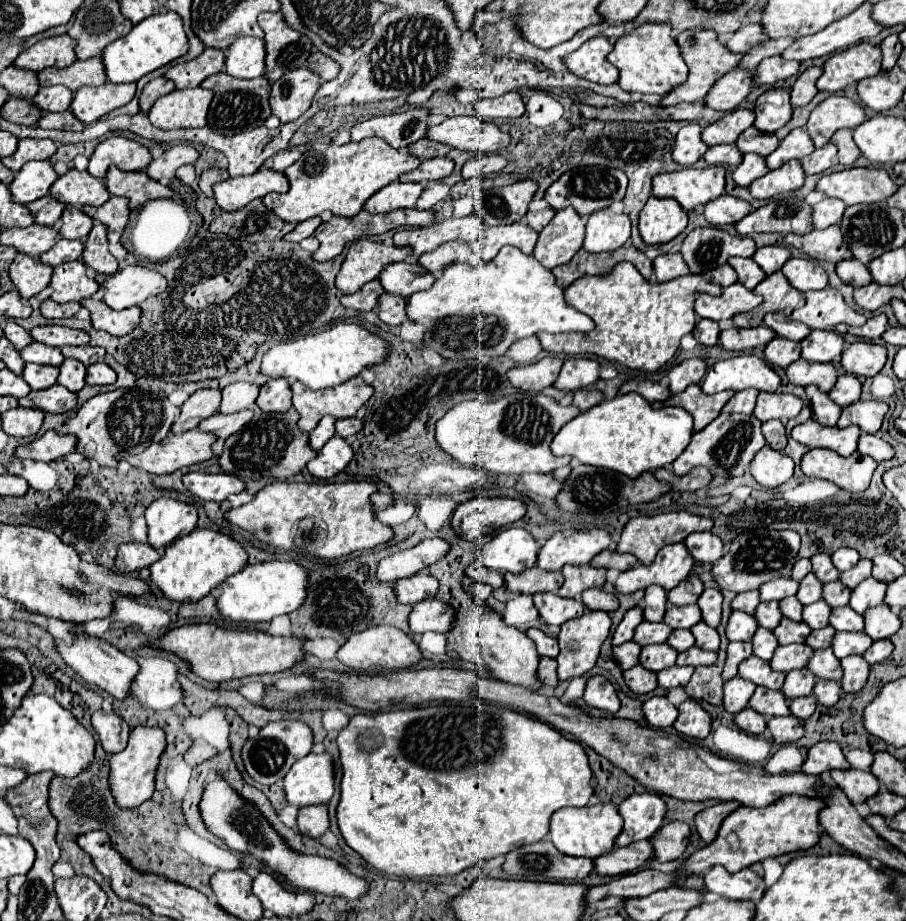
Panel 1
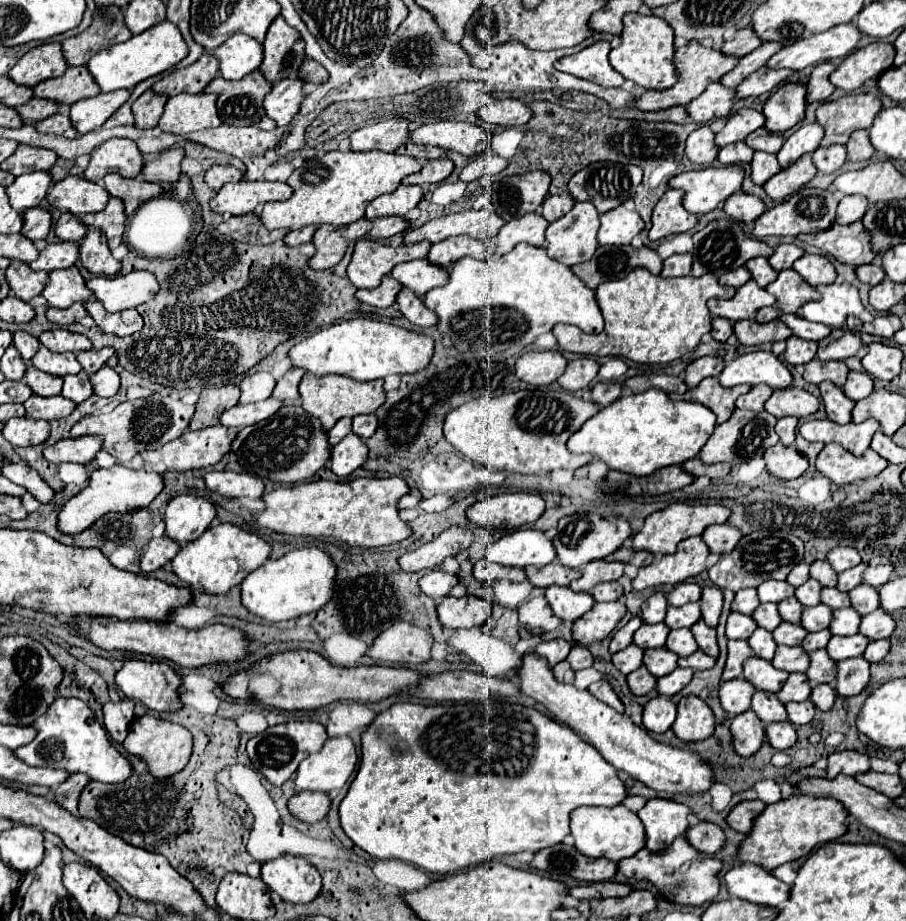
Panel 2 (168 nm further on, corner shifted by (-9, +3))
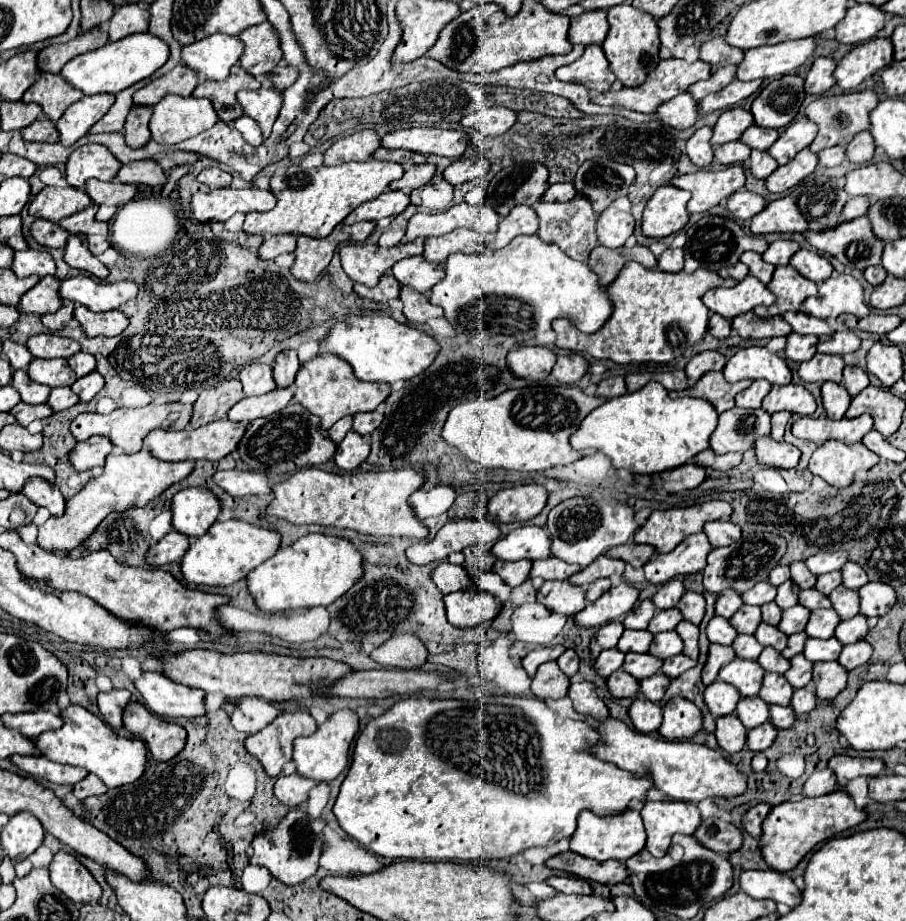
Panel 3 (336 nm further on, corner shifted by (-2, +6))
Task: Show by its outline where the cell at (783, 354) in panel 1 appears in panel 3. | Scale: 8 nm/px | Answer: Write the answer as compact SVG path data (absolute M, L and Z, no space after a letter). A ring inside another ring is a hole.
M789 333L787 335L787 347L785 355L797 363L809 361L815 355L817 347L817 337L815 335L799 335L799 333Z

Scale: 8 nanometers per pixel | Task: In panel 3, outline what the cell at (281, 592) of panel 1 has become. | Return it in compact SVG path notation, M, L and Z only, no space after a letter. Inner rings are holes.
M305 535L287 549L279 549L271 559L255 567L247 575L249 593L263 613L277 613L271 609L309 609L329 605L341 597L361 577L361 555L347 541L325 535Z

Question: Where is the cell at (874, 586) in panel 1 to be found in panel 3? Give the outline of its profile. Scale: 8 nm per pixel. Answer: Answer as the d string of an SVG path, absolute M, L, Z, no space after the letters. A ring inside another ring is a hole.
M839 585L835 591L831 591L829 599L841 619L851 619L853 615L859 613L859 593L855 589L847 589Z

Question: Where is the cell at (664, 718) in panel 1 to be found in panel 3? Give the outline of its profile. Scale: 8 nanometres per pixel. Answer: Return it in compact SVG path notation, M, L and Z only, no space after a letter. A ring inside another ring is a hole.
M637 697L629 707L629 717L639 733L651 733L657 731L663 723L663 709L659 703Z

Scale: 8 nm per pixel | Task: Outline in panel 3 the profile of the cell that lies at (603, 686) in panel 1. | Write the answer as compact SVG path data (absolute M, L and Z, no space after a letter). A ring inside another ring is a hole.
M581 681L581 683L571 683L569 687L569 697L573 701L573 707L577 713L591 715L599 721L609 717L609 707L603 703L603 699L597 695L595 685Z

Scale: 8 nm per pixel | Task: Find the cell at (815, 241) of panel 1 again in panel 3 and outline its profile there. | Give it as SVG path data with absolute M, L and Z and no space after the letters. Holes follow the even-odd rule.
M859 217L827 231L807 231L805 239L821 253L837 257L843 265L865 269L881 263L883 241L875 239L869 219Z

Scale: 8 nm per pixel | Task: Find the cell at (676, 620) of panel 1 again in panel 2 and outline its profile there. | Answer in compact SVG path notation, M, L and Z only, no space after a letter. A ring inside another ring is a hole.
M686 604L680 608L668 608L664 624L668 628L690 628L694 622L700 620L700 606L698 604Z

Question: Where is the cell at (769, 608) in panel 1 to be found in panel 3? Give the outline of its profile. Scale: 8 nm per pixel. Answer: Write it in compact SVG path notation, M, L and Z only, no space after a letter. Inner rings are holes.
M743 605L729 621L735 625L737 633L755 633L761 623L761 607Z

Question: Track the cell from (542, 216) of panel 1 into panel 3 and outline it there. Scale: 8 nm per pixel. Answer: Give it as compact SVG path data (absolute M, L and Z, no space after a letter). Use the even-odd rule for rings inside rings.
M557 183L557 185L551 185L545 195L541 197L541 201L545 203L553 203L553 201L559 201L559 203L565 203L565 201L571 201L575 197L575 187L573 183Z

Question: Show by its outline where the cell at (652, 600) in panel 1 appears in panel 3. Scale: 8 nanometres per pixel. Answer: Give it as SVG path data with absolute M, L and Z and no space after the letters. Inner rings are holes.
M645 599L633 611L627 613L623 625L625 625L625 629L647 629L653 615L655 615L655 605L651 599Z

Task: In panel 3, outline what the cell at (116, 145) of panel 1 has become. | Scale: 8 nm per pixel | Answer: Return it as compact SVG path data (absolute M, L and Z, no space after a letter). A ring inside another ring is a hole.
M87 143L83 147L77 147L65 167L65 179L73 187L83 187L87 179L95 177L101 181L113 181L117 177L117 171L121 169L121 163L117 157L103 147L101 143Z

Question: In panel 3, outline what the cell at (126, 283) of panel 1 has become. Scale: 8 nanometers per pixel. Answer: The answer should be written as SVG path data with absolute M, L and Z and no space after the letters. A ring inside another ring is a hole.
M77 275L63 279L59 287L59 295L69 301L79 301L81 305L89 307L91 311L111 311L119 309L125 301L137 295L139 287L135 281L117 281L117 283L103 283L93 277Z

